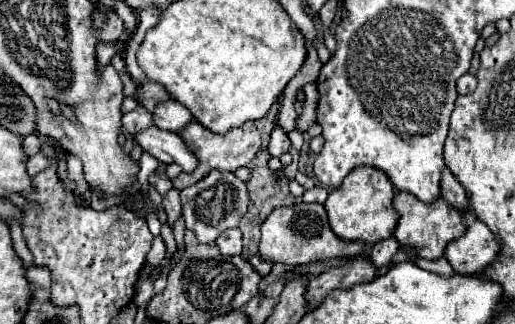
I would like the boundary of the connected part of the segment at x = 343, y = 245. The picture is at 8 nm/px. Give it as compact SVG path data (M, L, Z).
M298 202L290 208L274 208L272 214L262 222L262 240L260 240L260 258L282 262L286 266L300 266L316 260L330 260L338 256L354 256L364 248L364 242L346 242L338 238L328 224L328 216L322 204L304 204Z

